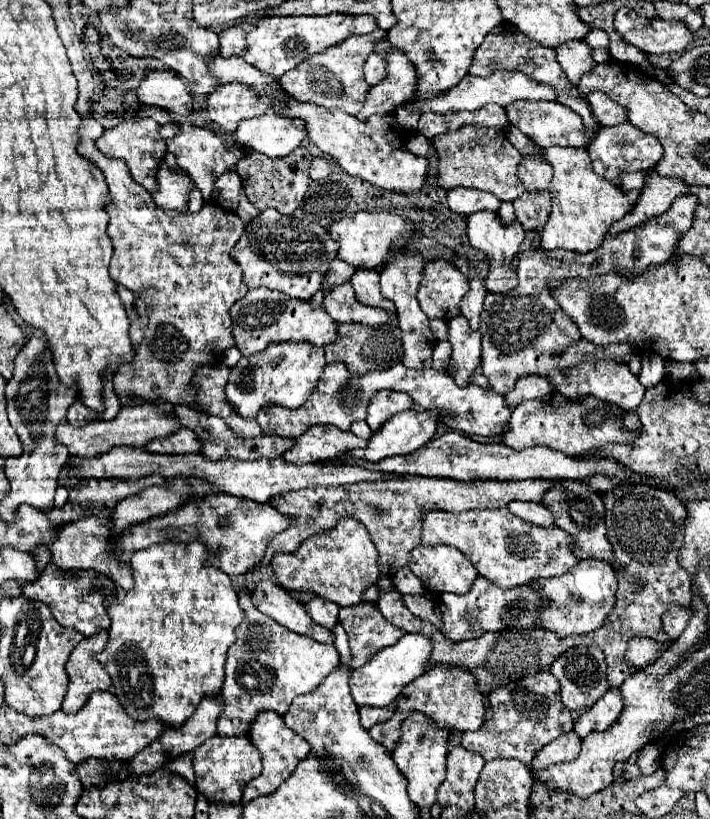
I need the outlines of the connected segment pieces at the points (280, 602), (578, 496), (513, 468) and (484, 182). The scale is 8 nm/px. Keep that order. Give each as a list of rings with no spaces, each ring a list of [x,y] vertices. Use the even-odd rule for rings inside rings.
[[[259,581],[253,591],[253,605],[279,625],[307,635],[321,643],[333,643],[335,635],[327,631],[321,625],[313,625],[309,621],[309,615],[305,615],[305,609],[297,599],[293,599],[283,587],[275,585],[273,581]]]
[[[561,481],[553,491],[545,493],[543,505],[553,513],[555,525],[571,535],[571,551],[577,559],[599,559],[609,565],[615,563],[613,559],[613,547],[607,541],[607,529],[605,529],[605,507],[603,499],[599,495],[593,495],[585,483],[577,481]]]
[[[445,433],[425,447],[417,449],[413,455],[395,455],[381,459],[377,463],[353,459],[351,455],[343,455],[341,463],[359,465],[373,471],[383,471],[389,475],[413,475],[413,477],[437,477],[437,479],[453,479],[453,481],[487,481],[487,479],[585,479],[585,475],[593,475],[593,471],[609,471],[609,475],[621,475],[621,479],[629,479],[617,463],[585,463],[585,459],[575,459],[561,455],[557,451],[549,451],[547,447],[533,447],[529,451],[513,451],[511,447],[501,447],[501,443],[475,443],[461,433]]]
[[[461,127],[457,131],[447,131],[445,135],[437,135],[427,141],[437,151],[439,157],[439,169],[435,181],[437,187],[445,191],[455,187],[473,187],[493,193],[505,201],[513,201],[517,199],[517,195],[525,191],[525,187],[521,187],[517,177],[521,153],[509,143],[503,131],[487,127]],[[439,137],[445,137],[443,143],[439,143]]]

